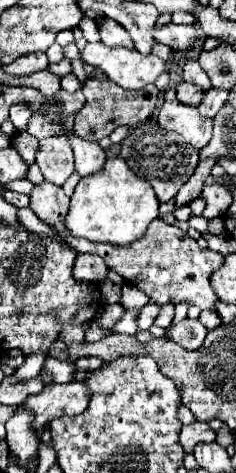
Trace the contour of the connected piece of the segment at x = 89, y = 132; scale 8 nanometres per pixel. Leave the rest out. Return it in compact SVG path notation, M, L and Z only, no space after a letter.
M112 80L86 82L84 84L86 104L80 110L80 120L76 120L76 136L90 142L98 142L104 136L110 136L112 130L118 126L138 126L146 122L158 104L158 94L160 90L154 84L148 84L148 88L144 90L124 90Z

